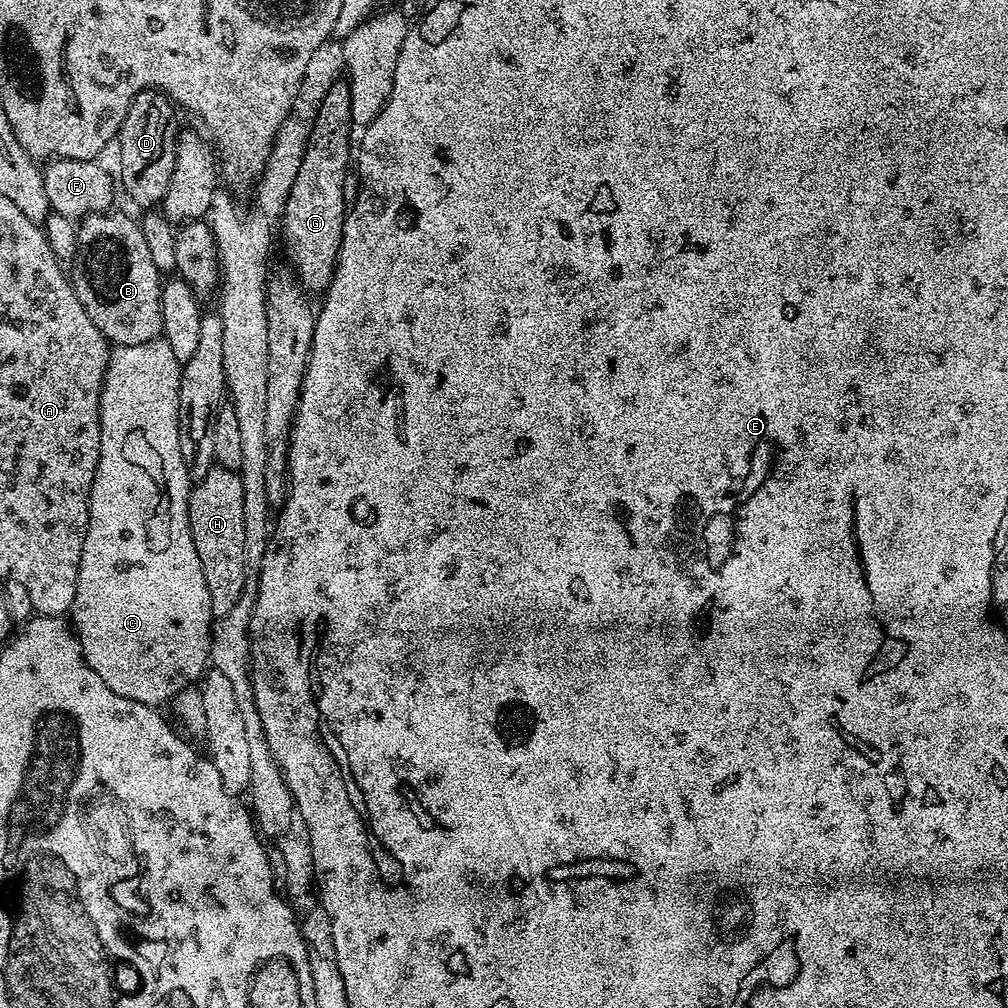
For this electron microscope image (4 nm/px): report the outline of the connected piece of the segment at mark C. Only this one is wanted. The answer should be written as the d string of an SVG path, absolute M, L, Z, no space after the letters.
M161 338L138 348L117 347L108 361L108 373L104 376L104 388L100 392L100 461L96 467L96 477L92 483L92 493L88 503L88 533L84 539L82 558L80 559L79 576L84 576L84 592L88 598L98 598L98 624L84 624L84 633L78 639L84 652L84 661L90 665L114 690L114 694L122 694L122 698L130 698L139 704L161 706L175 701L183 688L193 687L203 677L209 667L211 650L211 634L214 623L210 606L210 586L206 586L206 574L202 570L202 562L198 558L198 550L194 546L194 538L188 517L188 498L192 495L193 485L190 483L188 462L182 439L182 401L180 398L180 370L178 358L174 358L174 350Z

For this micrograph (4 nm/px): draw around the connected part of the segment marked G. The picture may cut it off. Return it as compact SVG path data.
M340 78L336 80L328 89L324 92L324 97L320 96L318 100L318 107L316 109L316 121L313 124L313 130L307 141L307 148L305 150L305 158L302 162L300 171L298 171L297 181L294 182L293 189L290 190L289 198L284 203L282 225L286 230L286 236L290 242L288 252L292 255L292 258L296 264L296 270L300 274L298 277L299 283L303 285L309 293L315 294L315 292L323 293L325 289L332 283L332 276L336 273L336 257L340 255L340 239L344 236L344 217L346 215L346 204L344 208L344 183L348 180L348 163L353 163L354 152L352 156L352 132L354 133L354 125L352 122L352 106L351 106L351 84L347 79Z

